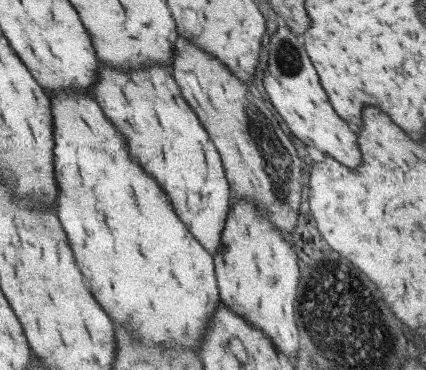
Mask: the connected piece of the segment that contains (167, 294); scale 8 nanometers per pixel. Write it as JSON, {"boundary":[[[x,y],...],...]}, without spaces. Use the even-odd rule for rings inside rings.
{"boundary":[[[61,96],[51,100],[55,126],[55,176],[59,184],[59,220],[65,228],[69,246],[77,266],[91,286],[97,302],[113,322],[127,324],[133,338],[165,348],[199,348],[209,328],[215,306],[219,302],[214,258],[179,220],[168,196],[146,170],[139,168],[121,138],[121,134],[105,120],[99,104],[89,96]]]}

